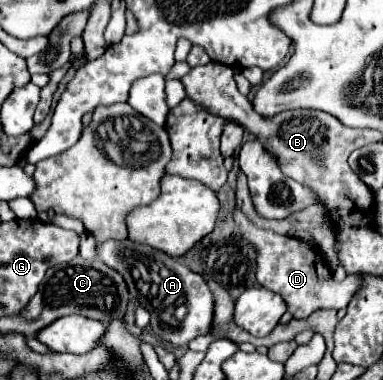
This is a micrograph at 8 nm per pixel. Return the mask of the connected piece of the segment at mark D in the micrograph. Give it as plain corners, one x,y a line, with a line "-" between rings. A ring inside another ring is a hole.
236,207
234,217
238,227
244,233
244,239
256,245
256,253
258,253
256,279
260,281
262,287
274,293
280,293
284,297
288,311
294,315
294,319
306,319
312,315
312,311
318,311
318,309
342,309
356,295
356,291
360,291
362,287
360,275
354,275
342,283
336,283
318,249
306,247
292,237
280,237
272,231
258,229
254,223
248,221
248,217
240,211
240,207

